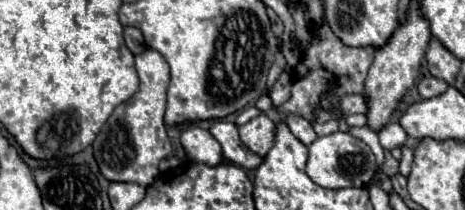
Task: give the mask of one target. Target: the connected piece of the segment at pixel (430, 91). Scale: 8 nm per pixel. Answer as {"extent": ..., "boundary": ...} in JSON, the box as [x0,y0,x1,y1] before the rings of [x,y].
{"extent":[419,77,447,99],"boundary":[[[427,77],[419,83],[419,93],[423,99],[431,99],[431,97],[437,97],[441,93],[447,91],[447,83],[443,79],[437,79],[437,77]]]}

